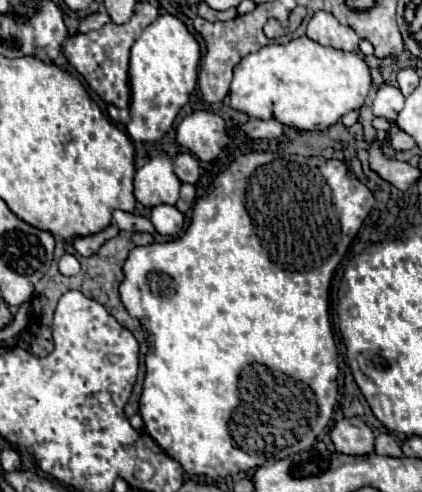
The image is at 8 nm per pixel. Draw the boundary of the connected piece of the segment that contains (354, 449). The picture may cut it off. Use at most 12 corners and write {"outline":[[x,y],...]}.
{"outline":[[341,419],[331,441],[345,455],[373,455],[375,435],[359,419]]}

